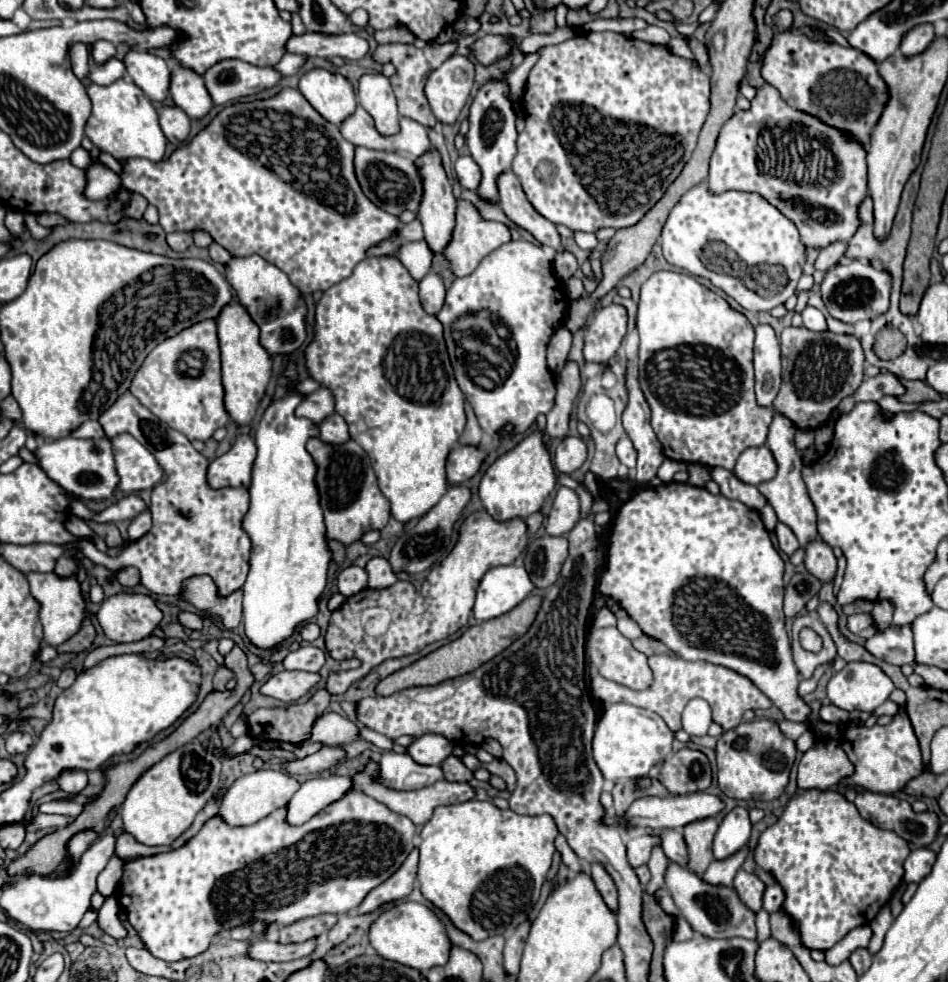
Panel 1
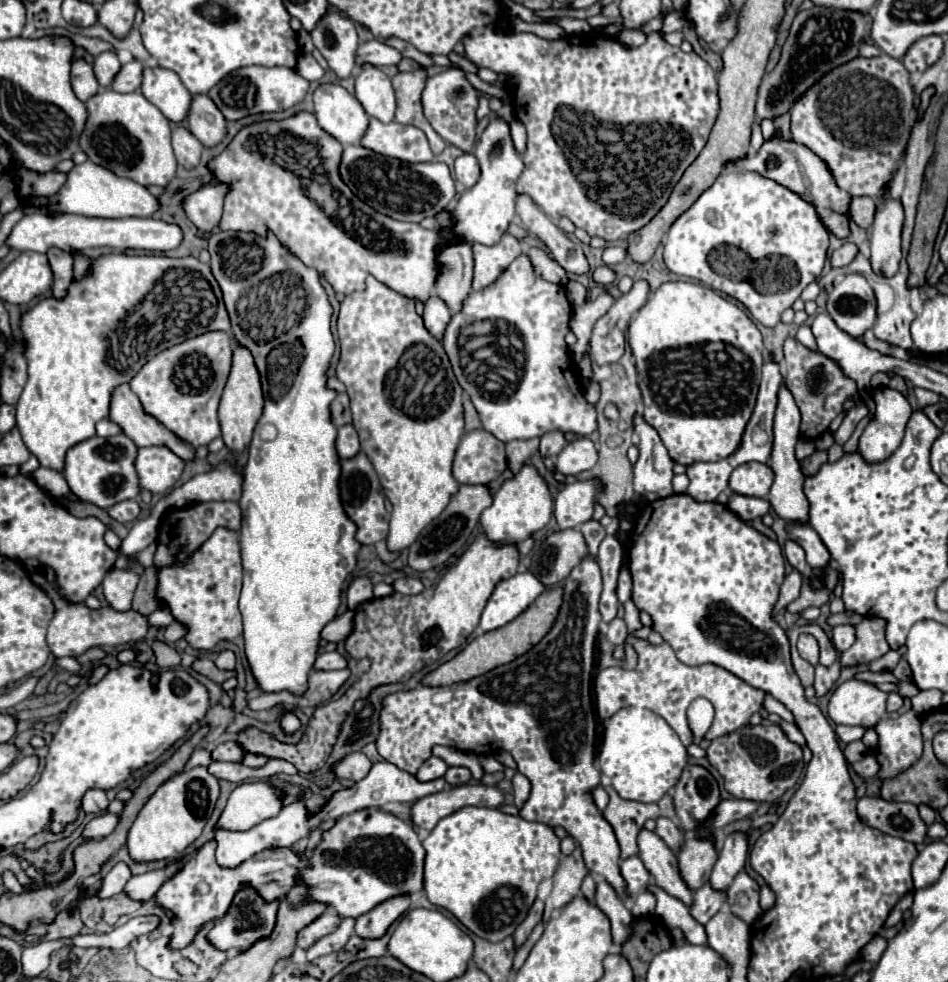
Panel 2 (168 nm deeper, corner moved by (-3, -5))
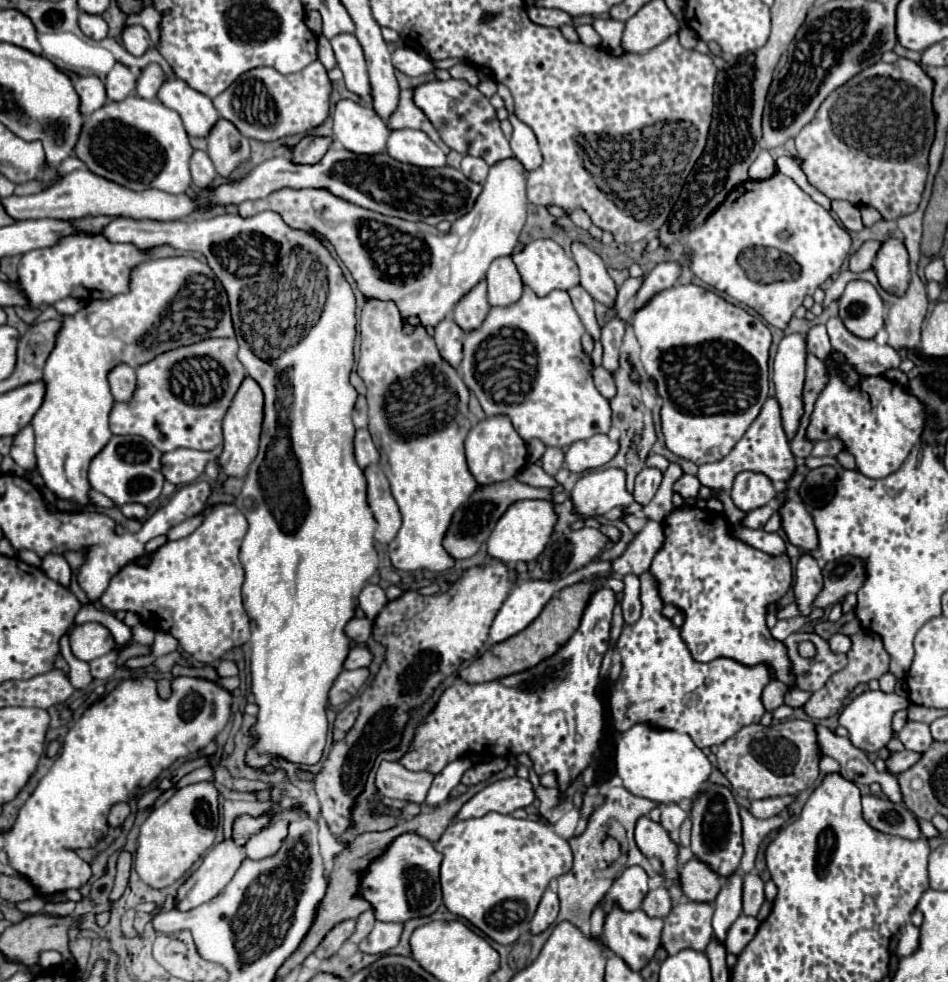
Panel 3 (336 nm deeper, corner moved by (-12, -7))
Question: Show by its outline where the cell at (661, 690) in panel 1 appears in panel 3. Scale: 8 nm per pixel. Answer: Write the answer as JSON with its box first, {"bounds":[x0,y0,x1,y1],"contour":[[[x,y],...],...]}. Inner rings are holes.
{"bounds":[609,570,769,748],"contour":[[[651,570],[641,574],[641,602],[643,602],[641,618],[633,626],[625,624],[617,642],[617,648],[623,656],[621,662],[623,670],[621,676],[617,678],[617,690],[613,684],[611,704],[609,704],[615,730],[627,732],[635,724],[649,724],[651,728],[657,730],[675,730],[689,734],[699,748],[709,748],[723,744],[727,738],[735,736],[743,726],[757,724],[765,714],[765,708],[761,704],[761,692],[769,684],[767,664],[745,666],[725,656],[715,658],[707,664],[693,660],[685,640],[681,638],[681,630],[673,626],[669,618],[663,616],[663,600],[659,596],[659,584],[651,574]]]}

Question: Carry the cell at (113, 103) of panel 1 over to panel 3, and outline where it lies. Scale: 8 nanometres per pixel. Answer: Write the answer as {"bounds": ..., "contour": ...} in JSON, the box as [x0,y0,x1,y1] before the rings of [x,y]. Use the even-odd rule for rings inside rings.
{"bounds":[73,96,193,194],"contour":[[[129,96],[123,102],[107,102],[83,120],[73,152],[87,170],[133,192],[155,188],[169,194],[185,194],[191,186],[189,160],[193,146],[179,114],[159,100]]]}

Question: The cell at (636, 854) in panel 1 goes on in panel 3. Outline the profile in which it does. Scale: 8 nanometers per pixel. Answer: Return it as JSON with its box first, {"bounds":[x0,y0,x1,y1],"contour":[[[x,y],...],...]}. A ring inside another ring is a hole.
{"bounds":[603,866,649,912],"contour":[[[641,866],[627,868],[609,888],[609,892],[603,898],[603,908],[617,904],[625,912],[633,912],[641,906],[649,886],[649,876]]]}

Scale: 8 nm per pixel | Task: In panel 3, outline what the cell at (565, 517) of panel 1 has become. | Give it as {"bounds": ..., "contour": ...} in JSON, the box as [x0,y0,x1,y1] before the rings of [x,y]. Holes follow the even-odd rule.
{"bounds":[571,468,633,518],"contour":[[[605,468],[585,474],[571,492],[575,512],[583,518],[593,518],[615,506],[631,504],[633,496],[625,488],[625,478],[627,474],[621,468]]]}

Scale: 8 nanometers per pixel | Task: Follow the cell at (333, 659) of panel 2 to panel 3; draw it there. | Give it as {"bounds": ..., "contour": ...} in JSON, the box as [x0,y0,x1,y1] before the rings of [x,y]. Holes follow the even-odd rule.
{"bounds":[345,646,373,670],"contour":[[[355,646],[355,648],[351,648],[351,652],[345,660],[345,668],[349,668],[349,670],[363,668],[363,666],[369,666],[371,660],[373,660],[373,654],[365,646]]]}

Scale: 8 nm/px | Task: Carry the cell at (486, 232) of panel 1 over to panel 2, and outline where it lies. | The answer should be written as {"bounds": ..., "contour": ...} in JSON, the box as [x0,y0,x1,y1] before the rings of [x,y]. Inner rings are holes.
{"bounds":[472,234,522,290],"contour":[[[504,234],[498,244],[484,246],[484,244],[472,244],[474,252],[474,280],[472,290],[482,290],[486,284],[494,282],[500,272],[510,264],[514,258],[522,254],[520,240],[512,234]]]}

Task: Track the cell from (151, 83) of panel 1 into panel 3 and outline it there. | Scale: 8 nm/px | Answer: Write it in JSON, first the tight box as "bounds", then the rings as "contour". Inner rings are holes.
{"bounds":[157,80,219,138],"contour":[[[165,80],[157,98],[171,110],[175,110],[189,136],[193,138],[207,138],[215,122],[219,120],[219,112],[215,110],[211,98],[191,90],[185,82]]]}

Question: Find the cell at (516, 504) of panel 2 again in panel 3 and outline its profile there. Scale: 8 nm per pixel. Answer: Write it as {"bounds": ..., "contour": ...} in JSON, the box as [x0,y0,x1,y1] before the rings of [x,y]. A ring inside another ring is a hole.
{"bounds":[487,500,557,564],"contour":[[[543,500],[515,502],[515,506],[509,506],[509,510],[503,514],[503,518],[499,518],[495,530],[491,532],[487,540],[487,556],[501,560],[503,564],[511,564],[511,562],[515,564],[519,560],[521,562],[537,560],[551,538],[555,522],[557,516],[551,502],[543,502]]]}

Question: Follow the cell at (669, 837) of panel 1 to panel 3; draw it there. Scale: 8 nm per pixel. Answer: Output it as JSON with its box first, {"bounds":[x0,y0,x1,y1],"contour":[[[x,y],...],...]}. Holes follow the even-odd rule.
{"bounds":[659,804,687,832],"contour":[[[677,804],[661,806],[661,820],[659,822],[667,832],[677,832],[685,818],[687,818],[687,812],[681,810]]]}

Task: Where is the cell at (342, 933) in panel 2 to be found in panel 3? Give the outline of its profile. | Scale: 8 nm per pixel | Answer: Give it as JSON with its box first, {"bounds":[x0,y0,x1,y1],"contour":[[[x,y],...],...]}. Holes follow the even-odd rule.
{"bounds":[349,910,375,944],"contour":[[[373,910],[363,912],[363,914],[357,918],[357,930],[355,930],[353,936],[349,938],[349,942],[359,944],[359,942],[373,930],[373,924],[375,924],[375,912],[373,912]]]}

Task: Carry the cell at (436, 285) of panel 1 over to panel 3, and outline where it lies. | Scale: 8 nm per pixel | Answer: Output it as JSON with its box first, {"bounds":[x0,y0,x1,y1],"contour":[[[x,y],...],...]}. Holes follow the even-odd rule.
{"bounds":[435,318,463,368],"contour":[[[445,318],[443,322],[439,322],[439,326],[435,326],[435,344],[441,356],[453,368],[457,368],[463,358],[463,352],[461,352],[463,350],[463,330],[451,318]]]}

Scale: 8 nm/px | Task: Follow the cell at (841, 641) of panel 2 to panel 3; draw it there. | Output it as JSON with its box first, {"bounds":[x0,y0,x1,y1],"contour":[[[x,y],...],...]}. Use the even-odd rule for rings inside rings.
{"bounds":[827,634,851,652],"contour":[[[833,634],[827,642],[829,642],[831,652],[849,652],[849,648],[851,648],[849,636],[843,636],[843,634]]]}

